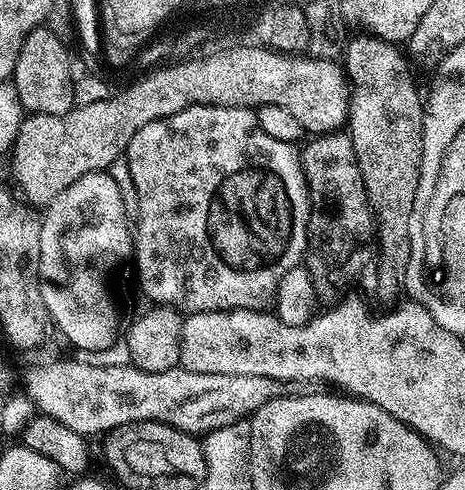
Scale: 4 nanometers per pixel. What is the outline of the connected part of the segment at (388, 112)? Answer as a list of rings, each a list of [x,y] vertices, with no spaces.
[[[366,31],[360,34],[348,40],[345,50],[345,72],[351,86],[349,132],[379,237],[375,297],[394,302],[400,296],[411,258],[409,223],[415,213],[417,183],[421,179],[425,101],[415,90],[404,50]]]

